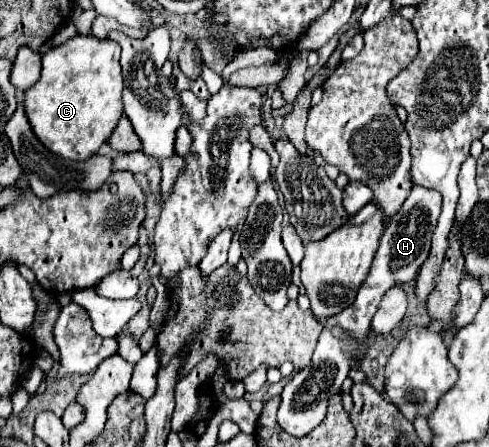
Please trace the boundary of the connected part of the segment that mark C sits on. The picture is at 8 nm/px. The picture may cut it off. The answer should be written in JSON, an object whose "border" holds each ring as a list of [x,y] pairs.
{"border":[[[75,35],[43,55],[41,79],[25,91],[25,111],[39,141],[53,153],[85,161],[109,139],[123,115],[121,47],[111,39]]]}

